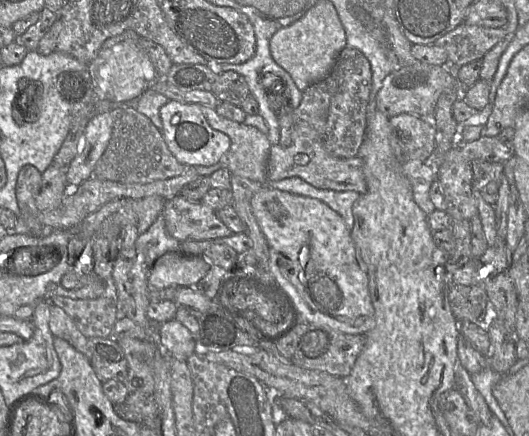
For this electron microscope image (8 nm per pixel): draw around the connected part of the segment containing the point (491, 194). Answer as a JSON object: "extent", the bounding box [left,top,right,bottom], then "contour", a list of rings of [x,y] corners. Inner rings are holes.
{"extent":[471,160,504,206],"contour":[[[475,160],[471,162],[472,186],[488,204],[494,206],[499,198],[499,189],[504,174],[502,163]]]}

